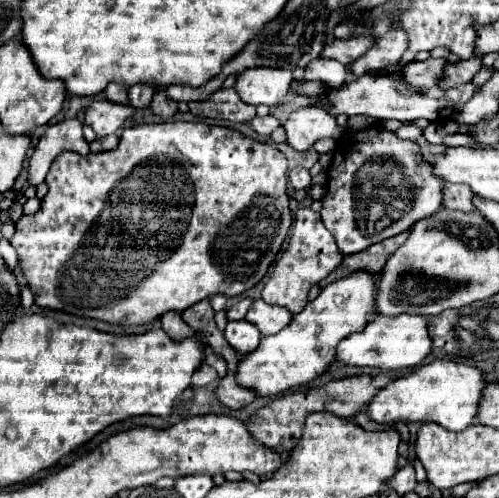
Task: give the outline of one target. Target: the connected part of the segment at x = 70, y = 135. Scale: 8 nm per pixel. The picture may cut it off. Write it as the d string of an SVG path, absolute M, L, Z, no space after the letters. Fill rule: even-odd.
M76 118L74 120L62 120L62 122L46 128L46 132L38 140L34 154L30 158L28 176L26 176L30 186L38 186L44 182L50 164L54 162L54 158L60 152L70 150L70 152L76 152L82 156L88 154L88 144L82 136L82 128L84 128L82 122Z

